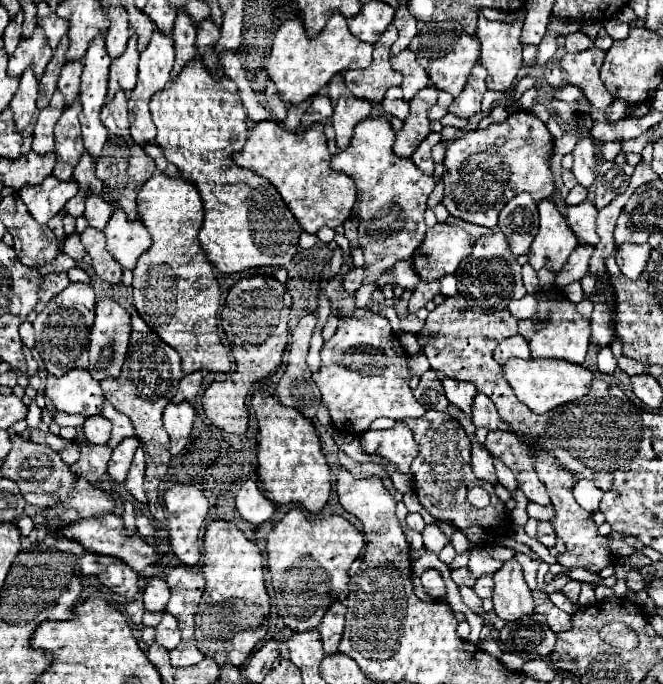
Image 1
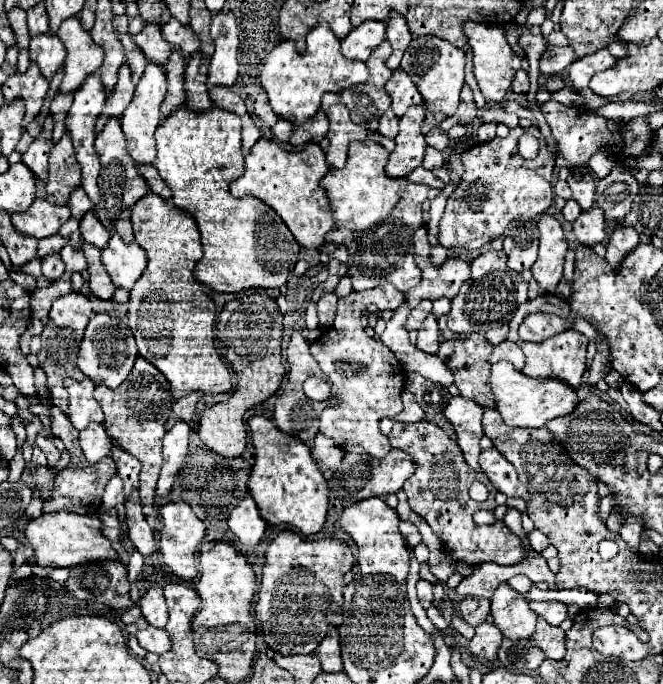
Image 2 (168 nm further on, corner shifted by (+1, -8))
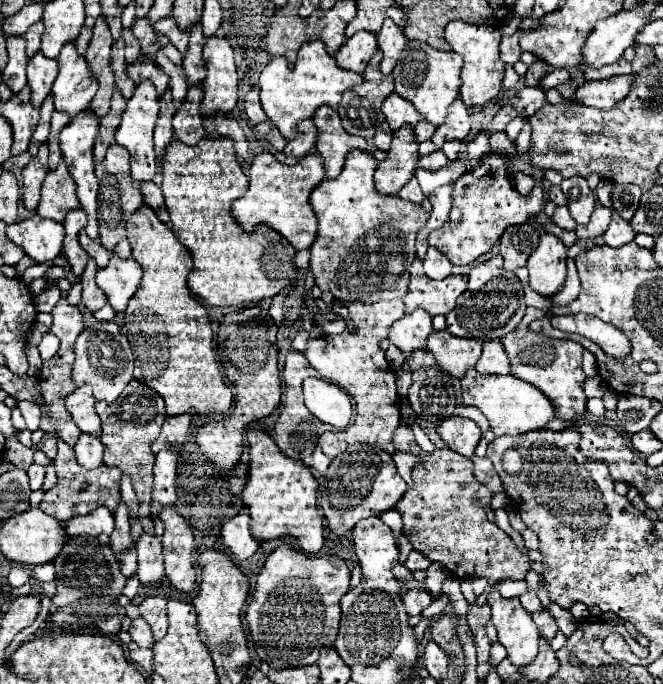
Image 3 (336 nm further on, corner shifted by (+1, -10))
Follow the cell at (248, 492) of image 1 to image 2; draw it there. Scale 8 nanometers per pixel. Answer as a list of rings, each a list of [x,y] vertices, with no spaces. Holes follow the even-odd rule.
[[[243,497],[239,501],[239,505],[231,511],[227,523],[237,539],[245,545],[257,545],[267,529],[267,521],[259,515],[259,507],[251,497]]]

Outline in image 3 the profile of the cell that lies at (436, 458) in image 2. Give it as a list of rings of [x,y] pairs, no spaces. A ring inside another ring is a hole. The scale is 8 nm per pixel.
[[[403,425],[395,429],[393,443],[395,443],[397,451],[411,451],[411,453],[417,453],[417,455],[423,457],[423,463],[411,469],[413,487],[407,489],[405,495],[395,505],[395,509],[403,517],[403,535],[409,539],[411,547],[415,551],[419,551],[421,555],[425,555],[429,561],[441,563],[457,579],[477,575],[477,577],[487,577],[487,581],[491,585],[495,585],[501,579],[523,581],[529,567],[531,567],[531,561],[527,559],[527,555],[523,551],[517,549],[517,545],[513,543],[513,539],[505,531],[501,531],[495,523],[487,521],[485,507],[489,505],[491,495],[489,495],[489,491],[485,491],[485,487],[481,487],[481,483],[477,483],[473,479],[471,459],[465,459],[463,455],[457,455],[451,449],[437,449],[435,453],[425,453],[415,443],[411,427],[403,427]]]

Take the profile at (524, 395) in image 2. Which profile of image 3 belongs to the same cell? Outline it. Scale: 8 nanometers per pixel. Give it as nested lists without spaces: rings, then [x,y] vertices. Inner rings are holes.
[[[475,369],[467,371],[467,379],[461,381],[461,395],[463,395],[463,405],[477,407],[487,417],[495,437],[537,431],[543,429],[553,419],[553,403],[549,403],[549,399],[545,399],[545,395],[537,391],[537,387],[521,379],[515,379],[513,375],[481,377]]]

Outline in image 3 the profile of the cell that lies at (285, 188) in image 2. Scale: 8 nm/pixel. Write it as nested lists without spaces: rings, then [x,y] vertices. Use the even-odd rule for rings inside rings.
[[[259,153],[249,167],[249,189],[241,199],[233,203],[231,215],[247,233],[259,225],[267,225],[281,233],[281,237],[285,237],[297,251],[309,249],[317,233],[317,217],[309,207],[309,195],[323,179],[325,169],[321,167],[321,155],[317,153],[305,155],[293,167],[277,163],[271,153]]]

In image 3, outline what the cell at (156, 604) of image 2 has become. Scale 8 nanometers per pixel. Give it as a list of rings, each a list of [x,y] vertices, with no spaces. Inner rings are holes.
[[[147,597],[139,605],[141,617],[149,623],[153,631],[153,641],[159,641],[167,633],[167,611],[165,611],[165,599],[163,597]]]

